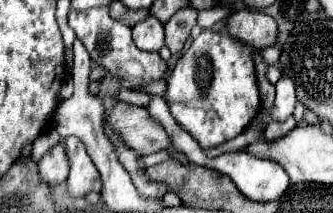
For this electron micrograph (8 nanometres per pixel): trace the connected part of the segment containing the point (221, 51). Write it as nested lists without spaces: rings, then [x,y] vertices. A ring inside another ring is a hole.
[[[202,29],[168,77],[164,95],[168,109],[176,123],[188,131],[202,149],[218,147],[234,139],[260,111],[256,69],[250,53],[252,49],[226,33]]]

